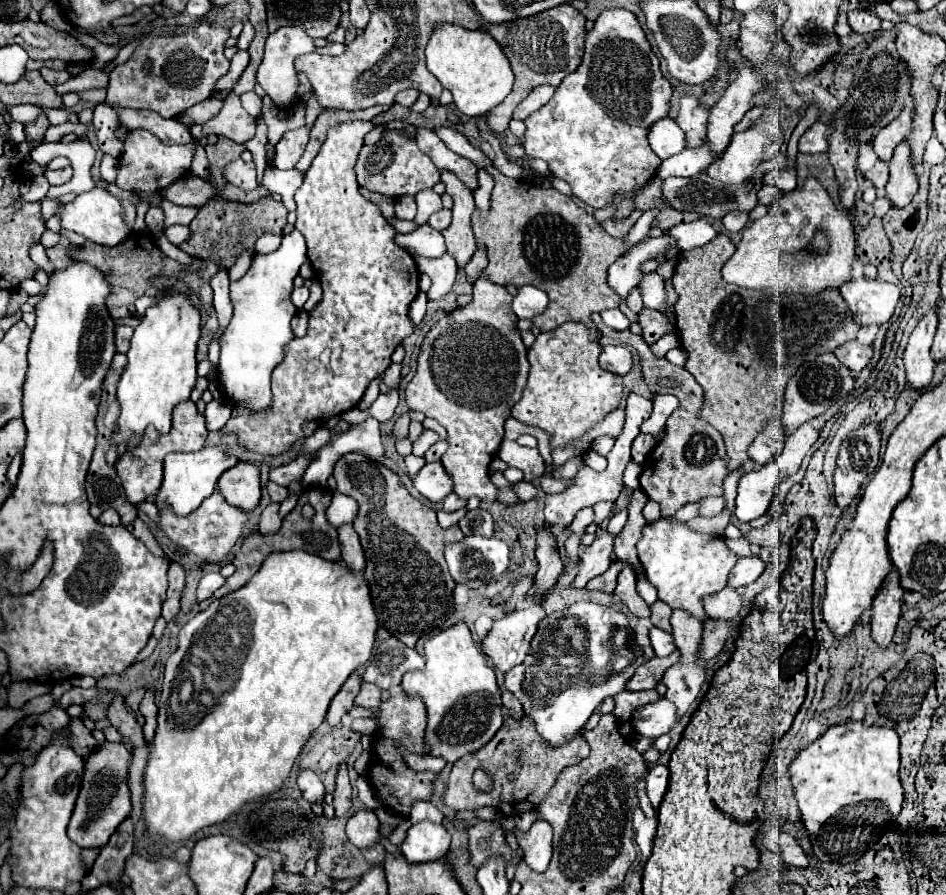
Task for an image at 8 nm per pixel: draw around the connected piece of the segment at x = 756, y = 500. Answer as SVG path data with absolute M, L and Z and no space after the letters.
M775 461L747 471L737 483L737 507L735 515L739 521L753 521L767 513L773 491L779 483L779 467Z

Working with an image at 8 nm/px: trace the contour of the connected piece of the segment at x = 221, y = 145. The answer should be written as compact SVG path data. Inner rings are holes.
M219 137L217 145L207 145L205 151L207 151L207 159L211 163L211 185L225 185L227 181L221 177L223 167L227 163L235 161L245 151L245 147L235 141L229 141L225 137Z

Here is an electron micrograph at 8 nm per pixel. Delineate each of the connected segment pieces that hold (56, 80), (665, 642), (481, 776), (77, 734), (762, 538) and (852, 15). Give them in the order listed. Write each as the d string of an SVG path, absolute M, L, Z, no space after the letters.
M45 69L45 71L39 71L43 75L43 79L49 83L49 85L59 85L59 83L65 83L71 75L67 71L53 71L53 69Z
M653 627L653 629L649 631L649 639L651 639L651 647L653 647L653 651L655 651L657 657L667 657L667 655L671 655L671 653L677 649L675 643L673 643L671 633L661 631L661 629L657 629L657 627Z
M477 769L473 773L473 785L477 787L479 793L485 793L485 791L491 791L491 777L485 769Z
M71 719L69 727L71 727L71 737L69 737L69 741L71 741L75 753L79 753L83 759L87 759L87 757L91 755L91 751L97 749L97 745L99 745L97 739L95 739L95 737L91 735L91 731L89 731L81 721L77 721L77 719Z
M771 519L765 527L761 527L761 529L751 529L749 535L745 535L745 539L747 539L749 543L761 545L761 547L769 547L769 545L777 545L777 543L779 543L779 535L781 535L779 523L777 523L775 519Z
M857 9L857 11L849 11L849 25L855 33L869 35L869 33L879 31L881 21L875 17L875 13L871 13L867 9Z

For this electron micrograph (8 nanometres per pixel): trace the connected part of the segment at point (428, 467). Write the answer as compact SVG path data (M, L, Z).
M425 463L425 467L413 479L413 485L433 503L443 501L453 491L451 477L445 473L441 463Z

